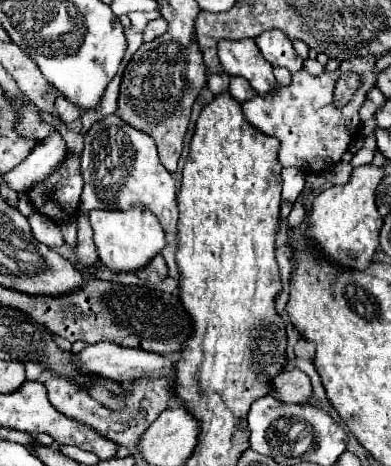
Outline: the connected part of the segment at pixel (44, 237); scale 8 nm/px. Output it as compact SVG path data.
M33 212L33 214L29 216L29 222L31 222L33 234L35 234L35 238L37 238L39 242L47 244L49 248L59 248L59 246L65 244L59 226L57 226L53 220L49 220L47 216L41 216L39 212Z

